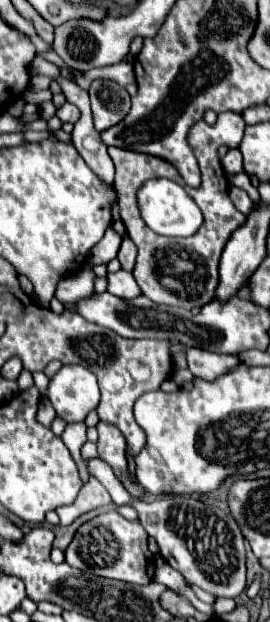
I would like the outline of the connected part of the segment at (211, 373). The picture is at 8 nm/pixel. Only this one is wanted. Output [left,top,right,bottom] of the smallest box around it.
[186,347,240,379]

